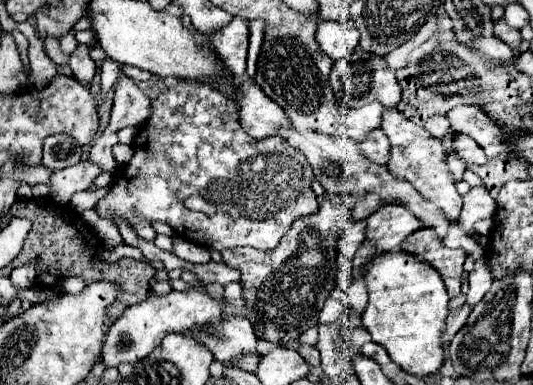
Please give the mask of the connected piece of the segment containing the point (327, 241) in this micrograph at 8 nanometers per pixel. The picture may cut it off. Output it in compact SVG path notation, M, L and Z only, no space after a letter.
M325 192L317 196L319 210L311 216L297 218L293 228L273 250L233 248L221 256L227 266L241 270L243 298L259 316L263 338L281 344L297 340L301 332L319 324L319 312L337 282L337 246L349 224L349 208L339 194Z

